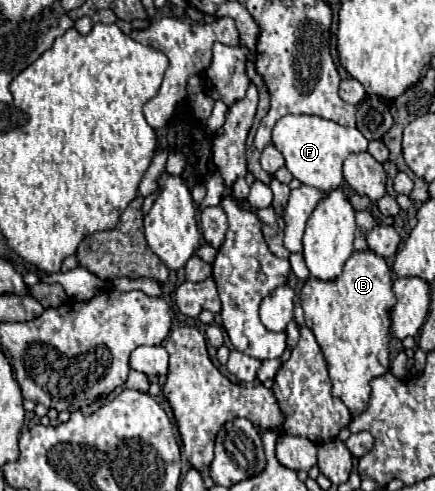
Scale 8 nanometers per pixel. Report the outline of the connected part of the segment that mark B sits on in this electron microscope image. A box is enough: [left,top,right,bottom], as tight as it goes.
[300,250,394,418]

